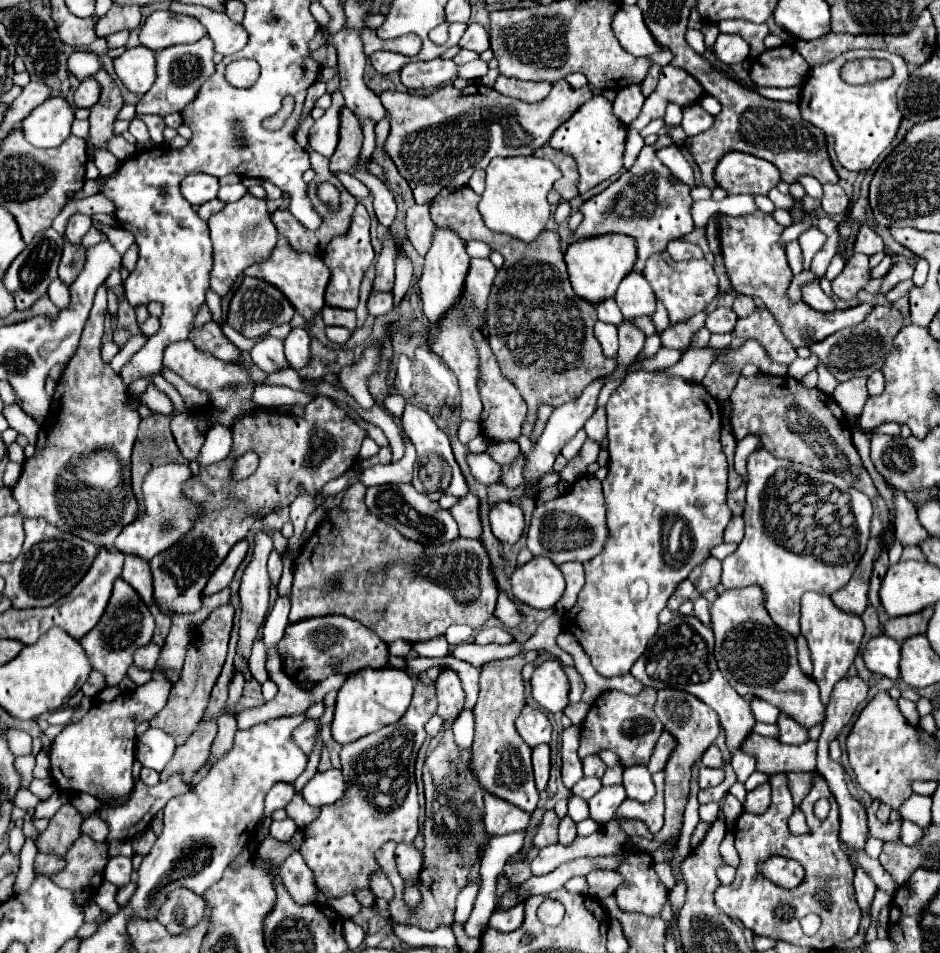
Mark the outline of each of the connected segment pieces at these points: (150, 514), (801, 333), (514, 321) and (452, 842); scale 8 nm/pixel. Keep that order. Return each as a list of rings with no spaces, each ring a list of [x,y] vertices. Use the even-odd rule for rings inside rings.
[[[177,462],[153,468],[145,476],[143,488],[141,488],[145,510],[137,516],[137,520],[133,520],[131,524],[127,524],[123,528],[121,536],[117,536],[117,540],[115,540],[115,548],[125,554],[137,554],[149,562],[153,556],[165,552],[165,548],[171,548],[173,544],[177,544],[177,540],[181,540],[181,536],[185,536],[185,532],[189,532],[189,528],[193,528],[194,522],[202,510],[199,504],[192,502],[183,494],[183,486],[191,476],[193,476],[193,472],[185,464],[177,464]],[[163,524],[171,524],[173,530],[169,534],[163,534],[163,530],[161,530]]]
[[[755,210],[753,214],[745,216],[721,216],[721,254],[725,258],[727,274],[731,278],[733,288],[739,294],[759,298],[767,310],[775,316],[775,320],[781,324],[783,334],[787,340],[799,348],[799,346],[811,346],[813,342],[825,340],[829,334],[851,328],[861,324],[867,314],[873,310],[873,304],[859,304],[849,310],[835,310],[835,312],[817,312],[809,308],[805,302],[791,304],[787,300],[787,288],[793,278],[791,268],[785,258],[785,250],[777,244],[779,234],[783,232],[783,226],[773,220],[771,214],[765,214],[761,210]]]
[[[461,186],[455,190],[441,190],[431,202],[431,218],[437,226],[453,228],[453,232],[457,232],[457,236],[461,236],[461,240],[465,240],[465,242],[481,240],[481,242],[489,244],[493,250],[501,252],[505,258],[505,266],[497,272],[495,282],[491,286],[491,294],[489,294],[487,322],[485,322],[487,324],[487,340],[491,344],[493,354],[497,356],[501,372],[513,384],[517,384],[521,396],[525,398],[525,402],[529,406],[527,418],[523,422],[523,434],[531,436],[533,424],[537,420],[537,410],[541,404],[559,406],[559,404],[565,404],[565,402],[577,398],[591,380],[595,380],[599,376],[609,376],[609,372],[613,372],[613,368],[617,368],[617,358],[607,358],[601,350],[599,340],[593,334],[593,326],[597,322],[595,308],[593,308],[593,304],[589,304],[587,300],[577,296],[569,282],[559,234],[545,230],[539,234],[539,238],[535,242],[527,244],[527,242],[521,242],[521,240],[505,236],[505,234],[489,232],[489,228],[485,228],[485,224],[479,216],[477,202],[479,202],[479,196],[469,186]]]
[[[445,668],[435,680],[437,688],[437,714],[443,716],[447,724],[447,732],[441,740],[441,744],[427,756],[423,766],[423,782],[425,782],[425,800],[427,800],[427,812],[425,812],[425,860],[423,870],[419,874],[419,888],[423,894],[421,906],[409,914],[409,910],[403,904],[403,880],[395,878],[393,872],[389,872],[389,880],[395,888],[393,900],[389,900],[389,912],[391,918],[399,924],[413,924],[421,930],[435,930],[439,926],[451,926],[453,914],[455,914],[455,898],[467,884],[469,868],[475,862],[477,852],[485,844],[485,832],[483,826],[483,790],[479,788],[475,776],[469,770],[471,750],[459,750],[453,742],[451,734],[451,722],[459,716],[465,702],[465,692],[461,688],[459,676]]]

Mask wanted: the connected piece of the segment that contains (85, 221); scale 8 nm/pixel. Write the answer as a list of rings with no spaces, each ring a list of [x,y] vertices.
[[[75,214],[71,216],[69,224],[67,224],[67,230],[65,230],[65,238],[75,244],[75,246],[81,246],[81,238],[85,236],[85,232],[93,226],[91,218],[89,216],[83,216],[83,214]]]

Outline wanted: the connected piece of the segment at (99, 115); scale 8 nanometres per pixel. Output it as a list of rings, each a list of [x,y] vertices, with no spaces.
[[[99,70],[95,74],[95,80],[101,84],[101,98],[91,108],[91,116],[89,116],[91,142],[97,148],[105,148],[105,142],[113,136],[113,124],[123,106],[123,98],[117,84],[111,80],[111,76],[105,70]]]

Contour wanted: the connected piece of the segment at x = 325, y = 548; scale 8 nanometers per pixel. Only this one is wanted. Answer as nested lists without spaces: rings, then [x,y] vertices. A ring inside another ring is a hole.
[[[361,482],[351,484],[343,494],[341,504],[329,510],[325,520],[305,540],[293,566],[295,582],[289,624],[315,616],[343,614],[363,626],[369,626],[387,644],[395,640],[405,640],[409,644],[433,640],[443,636],[451,624],[467,624],[473,630],[479,630],[493,616],[497,602],[497,586],[491,576],[491,558],[483,540],[459,536],[457,540],[439,546],[425,546],[409,540],[367,512],[363,502],[365,493],[366,487]]]

